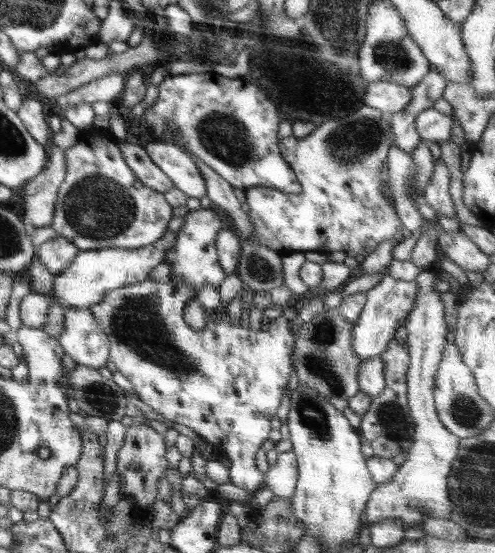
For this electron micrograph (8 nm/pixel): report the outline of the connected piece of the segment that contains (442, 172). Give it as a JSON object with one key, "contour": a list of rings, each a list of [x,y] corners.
{"contour":[[[443,159],[434,162],[435,168],[424,190],[424,198],[437,211],[439,217],[457,217],[455,207],[449,195],[451,172]]]}

